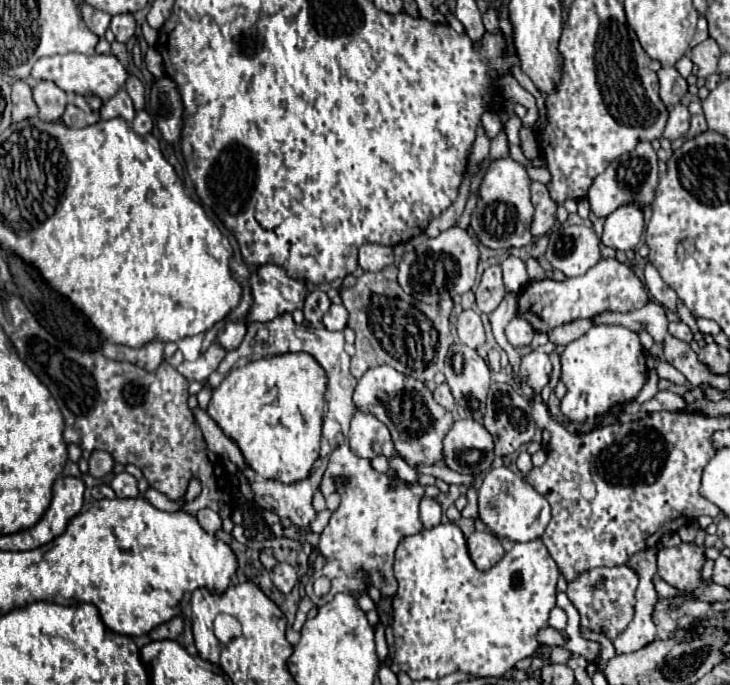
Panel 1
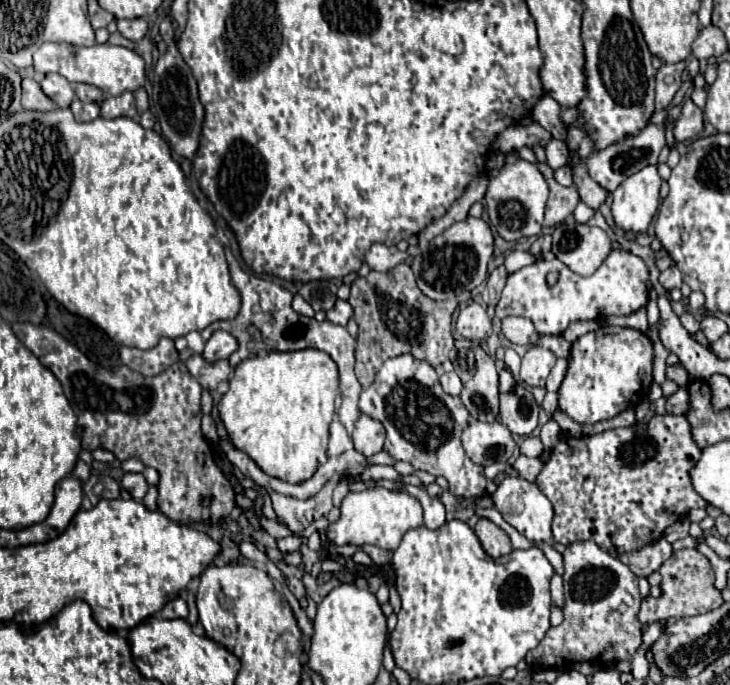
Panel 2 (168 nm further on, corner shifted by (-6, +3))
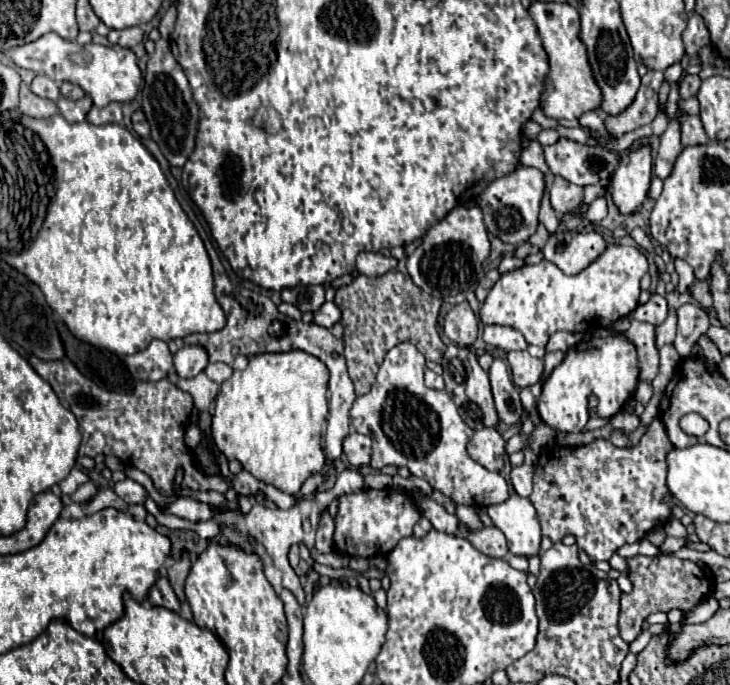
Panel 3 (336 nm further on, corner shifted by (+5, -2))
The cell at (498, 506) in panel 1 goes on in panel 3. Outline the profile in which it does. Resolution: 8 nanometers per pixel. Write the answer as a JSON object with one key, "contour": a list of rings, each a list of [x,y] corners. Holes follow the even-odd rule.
{"contour":[[[510,494],[508,500],[488,506],[488,514],[490,514],[494,526],[504,532],[504,536],[508,540],[508,548],[510,548],[512,554],[516,554],[516,556],[536,556],[540,552],[542,530],[540,530],[540,522],[538,522],[538,516],[536,516],[536,508],[528,498],[522,498],[518,494]]]}

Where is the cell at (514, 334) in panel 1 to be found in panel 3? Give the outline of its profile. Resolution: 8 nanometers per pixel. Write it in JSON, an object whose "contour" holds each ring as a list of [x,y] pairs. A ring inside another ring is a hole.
{"contour":[[[484,326],[482,338],[484,338],[486,344],[490,344],[494,348],[502,348],[506,352],[526,350],[526,346],[528,346],[524,336],[510,326]]]}

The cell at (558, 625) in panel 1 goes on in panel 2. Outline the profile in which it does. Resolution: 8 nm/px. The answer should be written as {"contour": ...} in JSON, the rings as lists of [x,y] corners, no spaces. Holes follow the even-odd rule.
{"contour":[[[555,573],[551,577],[551,599],[555,605],[563,607],[563,583],[561,583],[561,575]]]}

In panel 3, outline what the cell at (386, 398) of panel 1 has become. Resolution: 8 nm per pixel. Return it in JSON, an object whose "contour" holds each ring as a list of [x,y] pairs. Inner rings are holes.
{"contour":[[[410,342],[398,344],[380,364],[370,392],[354,400],[350,408],[350,422],[356,432],[372,438],[370,466],[374,470],[380,470],[386,464],[396,468],[404,466],[456,504],[490,506],[504,502],[508,498],[506,480],[498,472],[486,470],[468,456],[466,444],[472,430],[464,424],[446,392],[426,388],[424,370],[424,356]]]}

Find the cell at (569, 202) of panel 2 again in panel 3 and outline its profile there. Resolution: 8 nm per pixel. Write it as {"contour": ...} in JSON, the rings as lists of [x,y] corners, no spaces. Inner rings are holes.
{"contour":[[[554,176],[550,200],[552,200],[552,208],[558,216],[568,214],[582,204],[582,188],[576,184],[570,184],[562,176]]]}

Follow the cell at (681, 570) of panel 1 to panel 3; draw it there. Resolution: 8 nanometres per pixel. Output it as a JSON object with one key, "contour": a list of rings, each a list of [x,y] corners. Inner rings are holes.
{"contour":[[[634,556],[628,558],[630,580],[634,590],[630,594],[622,594],[620,608],[620,636],[624,642],[634,642],[642,634],[644,620],[654,612],[670,612],[674,608],[682,610],[682,614],[690,614],[712,590],[710,578],[702,572],[702,568],[690,560],[680,560],[676,556]]]}

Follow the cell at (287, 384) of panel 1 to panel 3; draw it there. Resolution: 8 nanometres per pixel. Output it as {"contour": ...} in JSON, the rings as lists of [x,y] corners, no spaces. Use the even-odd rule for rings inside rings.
{"contour":[[[302,350],[280,354],[256,354],[250,356],[246,370],[234,370],[234,374],[222,382],[216,396],[216,410],[212,416],[212,438],[218,450],[228,458],[236,458],[244,470],[256,480],[272,484],[274,488],[296,494],[300,486],[314,474],[322,472],[326,456],[320,446],[322,430],[328,414],[328,368],[316,356]]]}

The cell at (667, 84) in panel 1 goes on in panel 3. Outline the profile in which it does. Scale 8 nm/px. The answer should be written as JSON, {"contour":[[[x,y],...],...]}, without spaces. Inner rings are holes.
{"contour":[[[648,70],[642,76],[642,86],[636,94],[636,100],[618,116],[604,116],[606,130],[612,136],[622,136],[638,126],[650,124],[658,114],[658,90],[664,82],[664,72]]]}

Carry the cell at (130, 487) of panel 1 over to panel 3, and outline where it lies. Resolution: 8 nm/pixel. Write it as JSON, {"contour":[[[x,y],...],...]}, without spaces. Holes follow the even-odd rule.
{"contour":[[[126,478],[122,482],[116,482],[114,492],[128,504],[142,504],[144,498],[146,498],[146,490],[138,482],[134,482],[130,478]]]}

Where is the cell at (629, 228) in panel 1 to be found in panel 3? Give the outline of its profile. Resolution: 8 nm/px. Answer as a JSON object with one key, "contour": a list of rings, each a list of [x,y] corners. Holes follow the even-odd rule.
{"contour":[[[642,146],[636,152],[622,158],[610,184],[610,196],[618,206],[620,214],[632,216],[640,212],[650,190],[650,178],[652,158],[648,146]]]}

